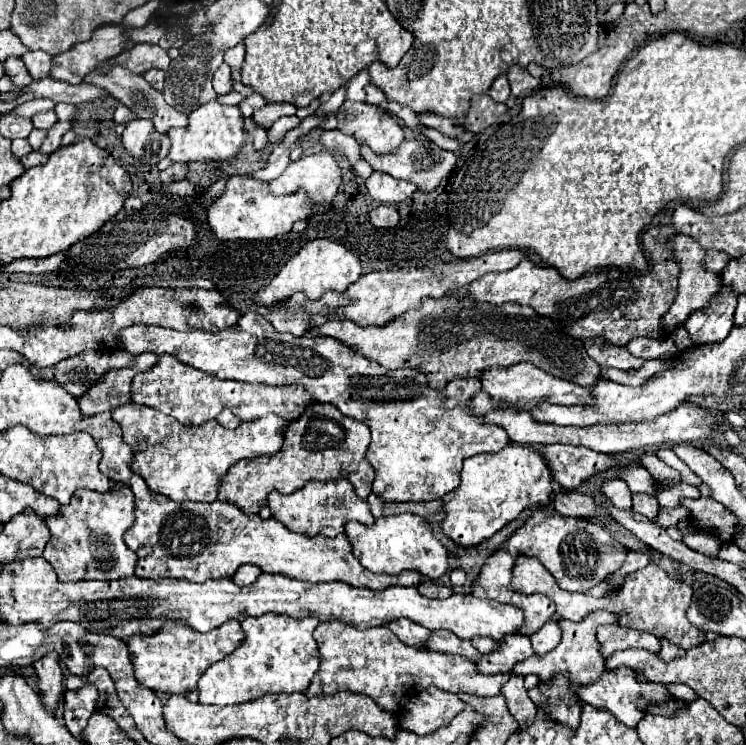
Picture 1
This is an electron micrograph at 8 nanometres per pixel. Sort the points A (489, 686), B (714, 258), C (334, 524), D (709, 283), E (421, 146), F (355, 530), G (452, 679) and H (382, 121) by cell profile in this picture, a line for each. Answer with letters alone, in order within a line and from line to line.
A G
B
C
D
E
F
H

